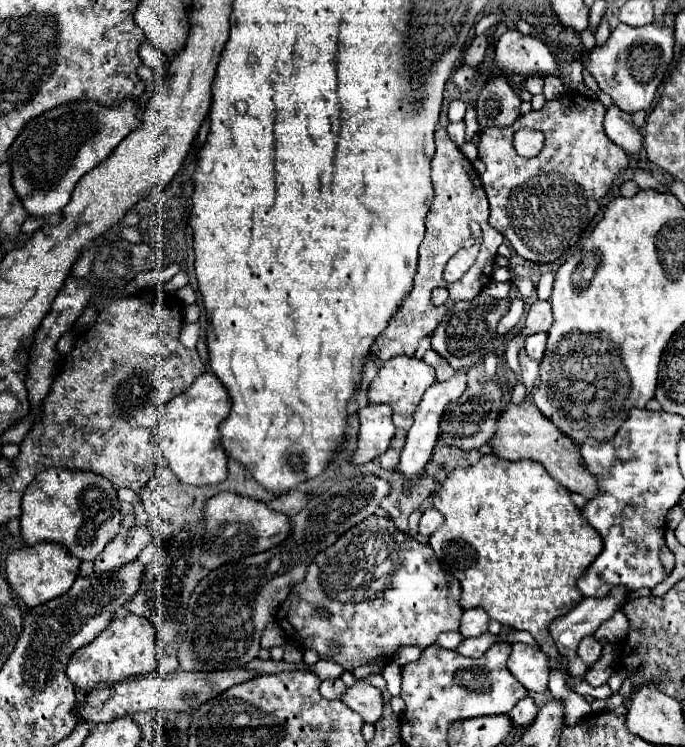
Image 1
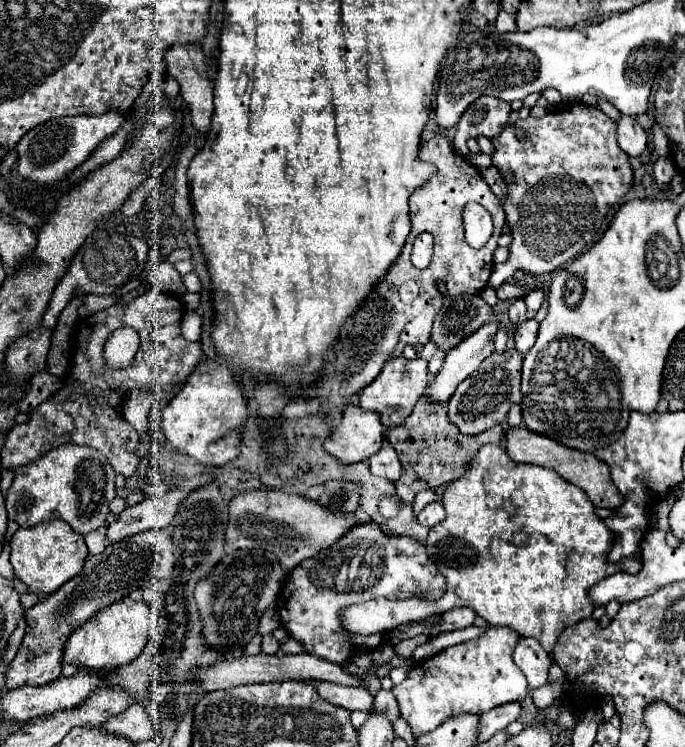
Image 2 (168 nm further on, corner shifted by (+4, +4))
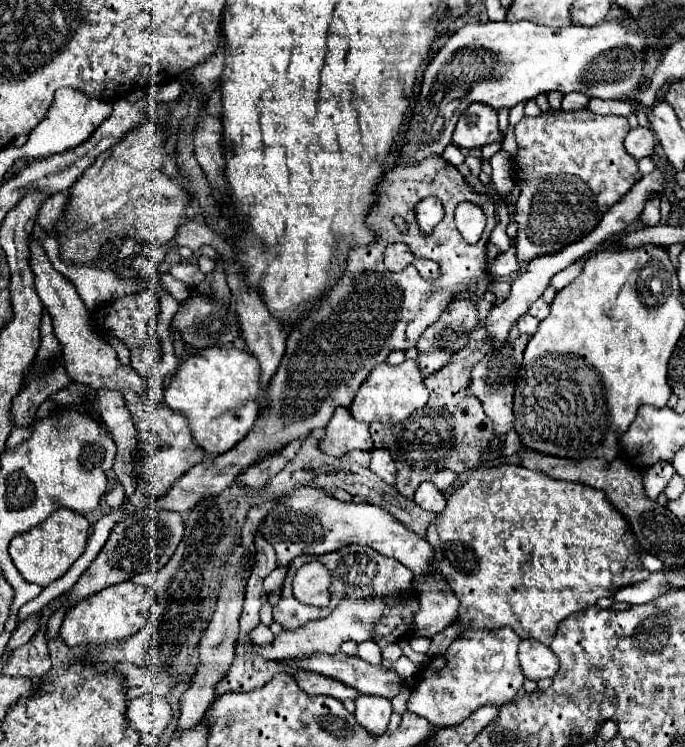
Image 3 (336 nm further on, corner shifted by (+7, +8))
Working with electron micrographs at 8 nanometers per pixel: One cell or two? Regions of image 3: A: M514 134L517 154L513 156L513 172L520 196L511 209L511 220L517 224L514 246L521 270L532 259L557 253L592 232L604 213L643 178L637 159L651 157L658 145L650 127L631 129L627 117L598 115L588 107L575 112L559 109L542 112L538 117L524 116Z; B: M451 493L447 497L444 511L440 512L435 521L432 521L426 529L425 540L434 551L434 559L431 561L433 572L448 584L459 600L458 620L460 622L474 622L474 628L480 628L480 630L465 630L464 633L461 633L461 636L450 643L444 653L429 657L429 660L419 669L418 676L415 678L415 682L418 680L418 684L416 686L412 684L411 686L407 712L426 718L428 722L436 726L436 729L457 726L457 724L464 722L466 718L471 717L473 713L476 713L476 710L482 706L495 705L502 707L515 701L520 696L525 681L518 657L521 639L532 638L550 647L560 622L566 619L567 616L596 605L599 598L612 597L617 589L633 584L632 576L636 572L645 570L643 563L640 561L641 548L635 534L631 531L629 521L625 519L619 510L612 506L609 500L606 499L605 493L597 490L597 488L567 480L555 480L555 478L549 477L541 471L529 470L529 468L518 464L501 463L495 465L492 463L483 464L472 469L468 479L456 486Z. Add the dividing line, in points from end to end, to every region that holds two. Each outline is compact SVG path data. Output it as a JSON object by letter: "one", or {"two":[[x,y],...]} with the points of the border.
{"A":{"two":[[630,128],[625,134],[622,143],[625,149],[636,159]]},"B":{"two":[[480,628],[482,626],[495,628],[507,625],[521,638]]}}

